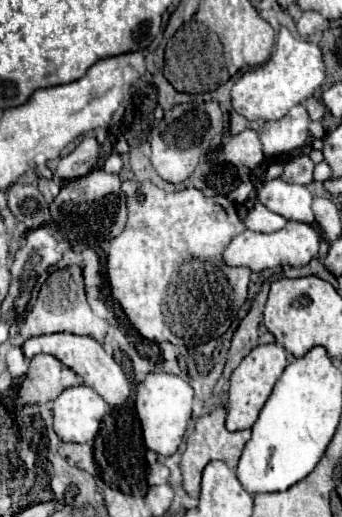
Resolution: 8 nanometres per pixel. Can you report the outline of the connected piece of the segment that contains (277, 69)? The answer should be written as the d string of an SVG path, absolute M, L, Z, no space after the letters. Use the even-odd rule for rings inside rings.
M280 29L276 39L276 49L272 57L260 65L258 69L244 71L236 85L232 87L232 107L238 115L246 117L248 121L270 121L270 119L282 119L292 105L302 103L302 99L312 97L316 87L320 87L324 81L324 63L320 47L296 39L288 29Z

